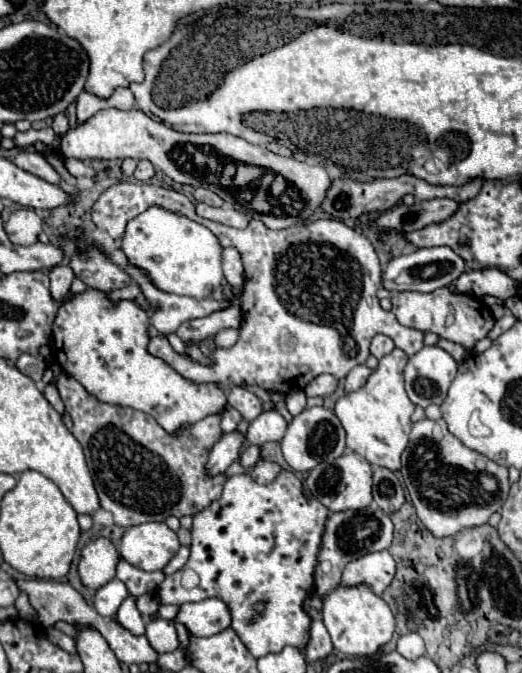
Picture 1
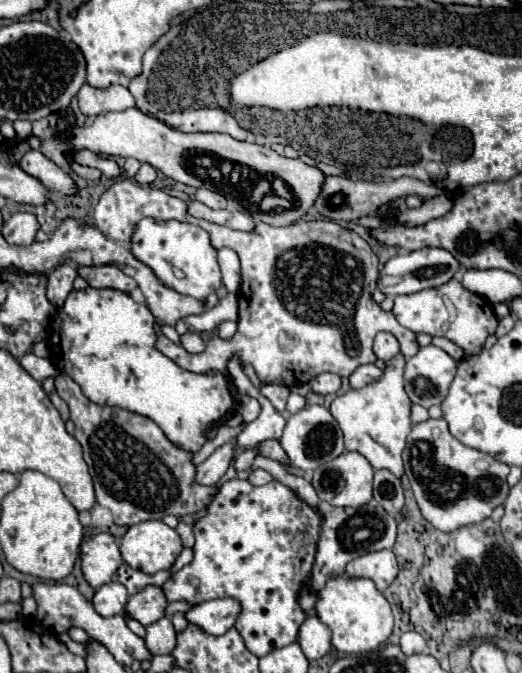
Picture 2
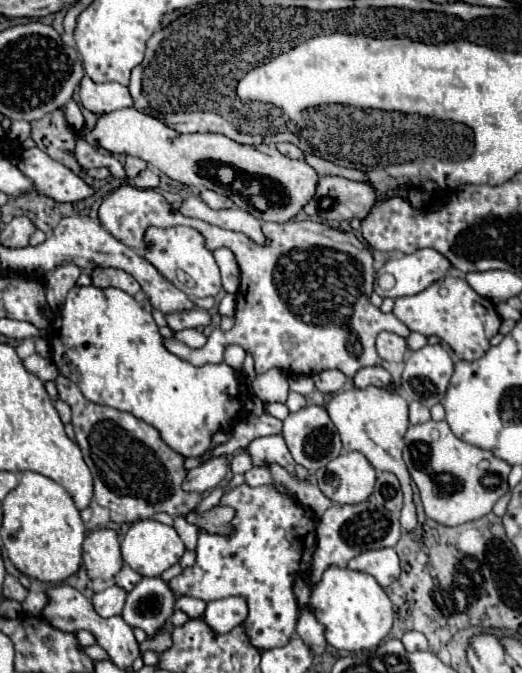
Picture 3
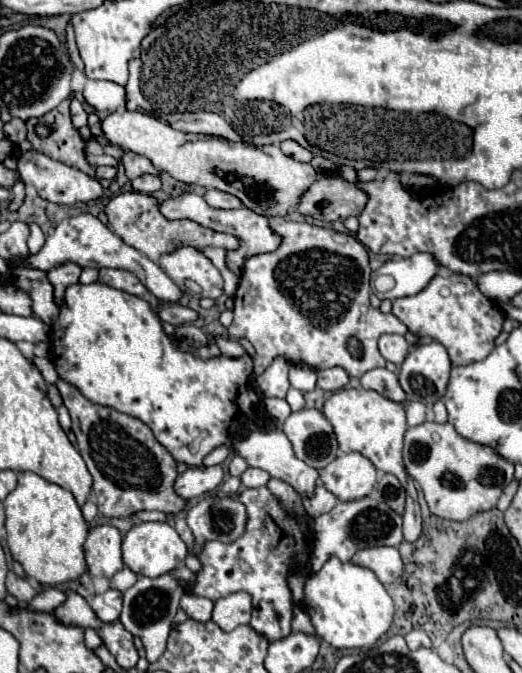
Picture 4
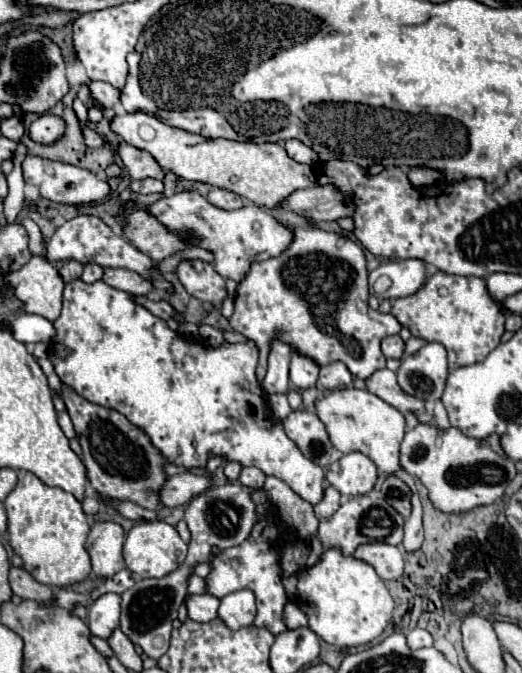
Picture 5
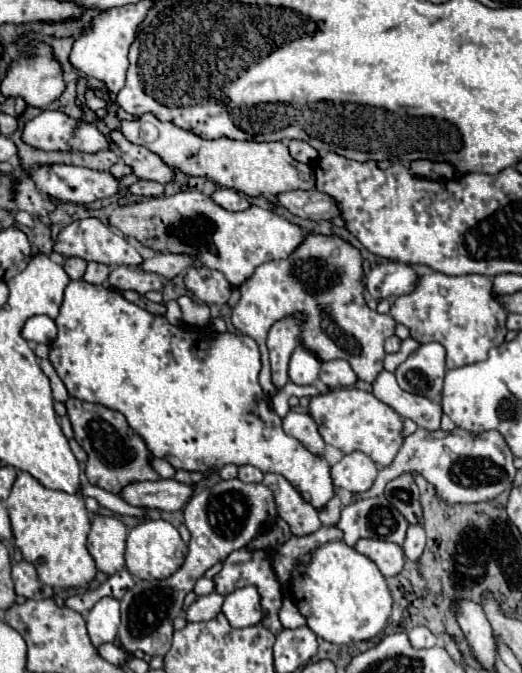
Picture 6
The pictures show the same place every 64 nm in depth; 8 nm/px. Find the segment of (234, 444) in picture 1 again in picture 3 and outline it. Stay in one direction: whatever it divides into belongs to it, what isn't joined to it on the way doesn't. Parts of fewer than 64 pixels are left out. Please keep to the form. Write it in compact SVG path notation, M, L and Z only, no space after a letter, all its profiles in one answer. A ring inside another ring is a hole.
M228 456L210 458L208 462L202 462L198 468L190 470L182 486L188 492L208 492L224 480L226 468L228 468Z

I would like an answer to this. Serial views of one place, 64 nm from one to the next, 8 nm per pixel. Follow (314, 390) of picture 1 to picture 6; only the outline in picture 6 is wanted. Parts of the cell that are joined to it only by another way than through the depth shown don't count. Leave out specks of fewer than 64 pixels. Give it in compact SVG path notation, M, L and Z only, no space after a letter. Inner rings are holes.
M332 360L332 362L322 364L320 380L330 390L334 390L334 388L340 388L340 386L354 386L354 382L358 378L356 378L354 370L350 368L350 364L346 364L346 360Z

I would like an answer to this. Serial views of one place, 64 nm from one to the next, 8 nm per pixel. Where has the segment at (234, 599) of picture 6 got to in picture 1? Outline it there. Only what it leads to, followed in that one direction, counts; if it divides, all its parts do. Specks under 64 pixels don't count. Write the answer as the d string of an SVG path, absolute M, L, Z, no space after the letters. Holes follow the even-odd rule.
M210 598L182 604L174 622L184 624L192 636L208 637L230 626L230 612L226 612L226 604L222 604L222 600Z

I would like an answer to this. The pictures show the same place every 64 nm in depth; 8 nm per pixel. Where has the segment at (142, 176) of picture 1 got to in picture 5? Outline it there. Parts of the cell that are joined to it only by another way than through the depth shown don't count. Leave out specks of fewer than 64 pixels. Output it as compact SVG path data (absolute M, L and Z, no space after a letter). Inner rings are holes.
M144 178L144 180L132 180L130 188L138 194L152 194L152 192L162 192L162 180L154 180L154 178Z

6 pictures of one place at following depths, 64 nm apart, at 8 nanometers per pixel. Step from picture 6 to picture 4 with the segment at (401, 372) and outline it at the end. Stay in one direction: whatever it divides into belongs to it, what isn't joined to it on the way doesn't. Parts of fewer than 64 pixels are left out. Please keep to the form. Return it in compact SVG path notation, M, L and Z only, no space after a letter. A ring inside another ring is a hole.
M432 342L410 352L400 370L400 386L406 394L406 402L438 402L448 386L452 362L442 344Z

